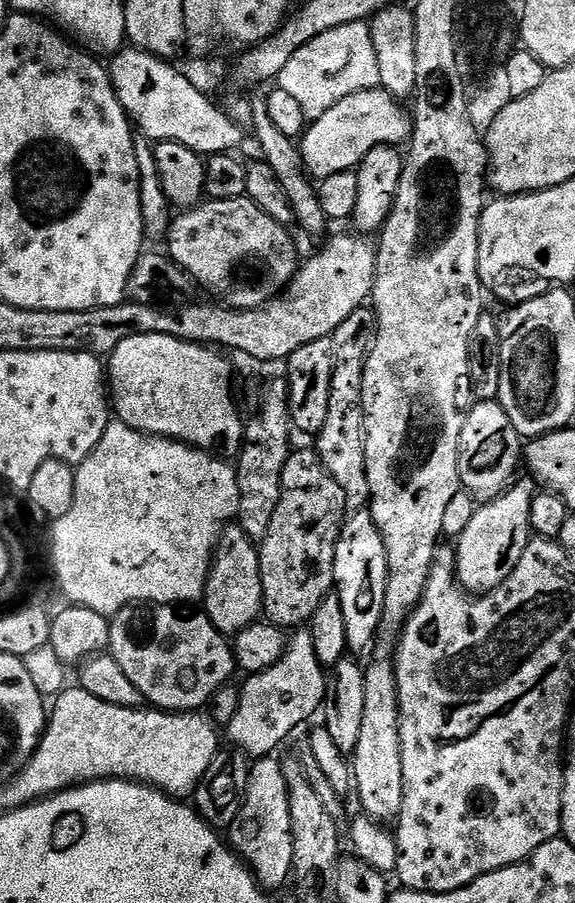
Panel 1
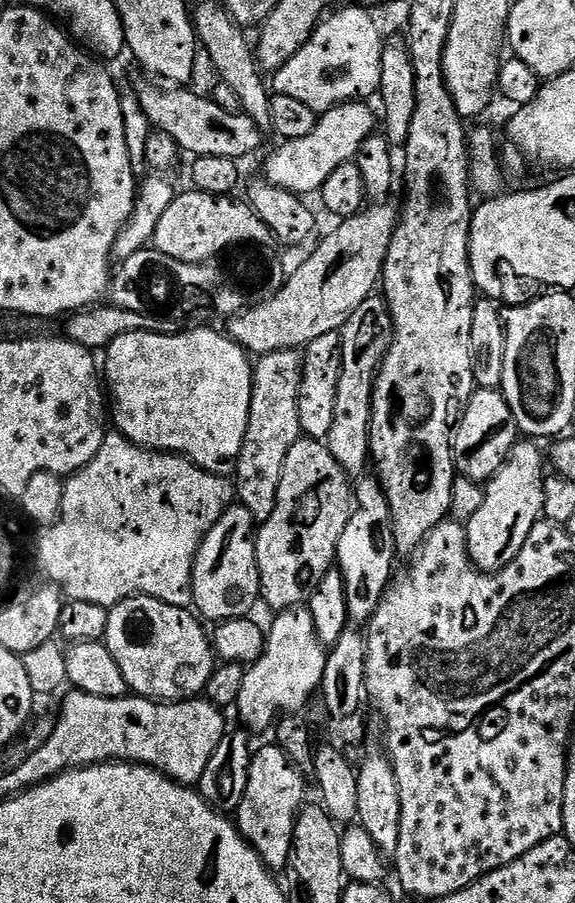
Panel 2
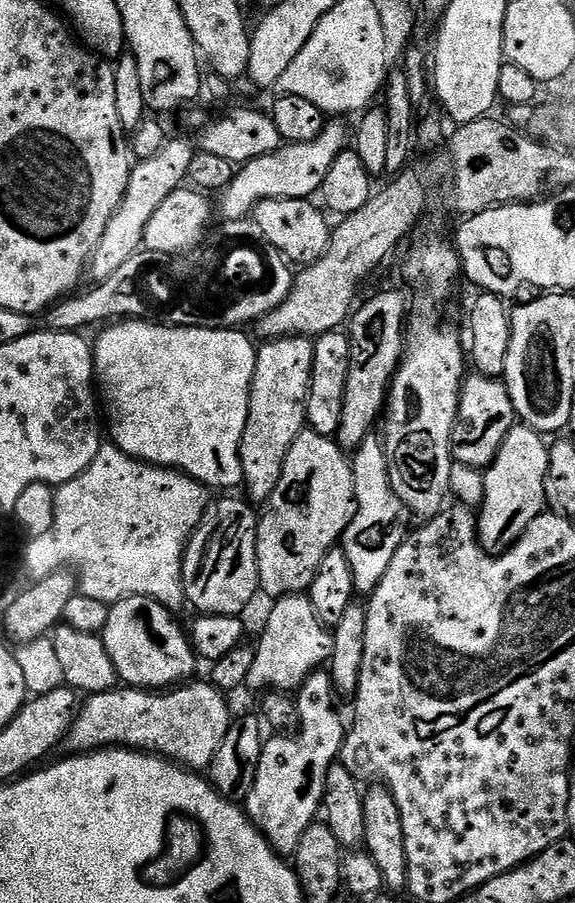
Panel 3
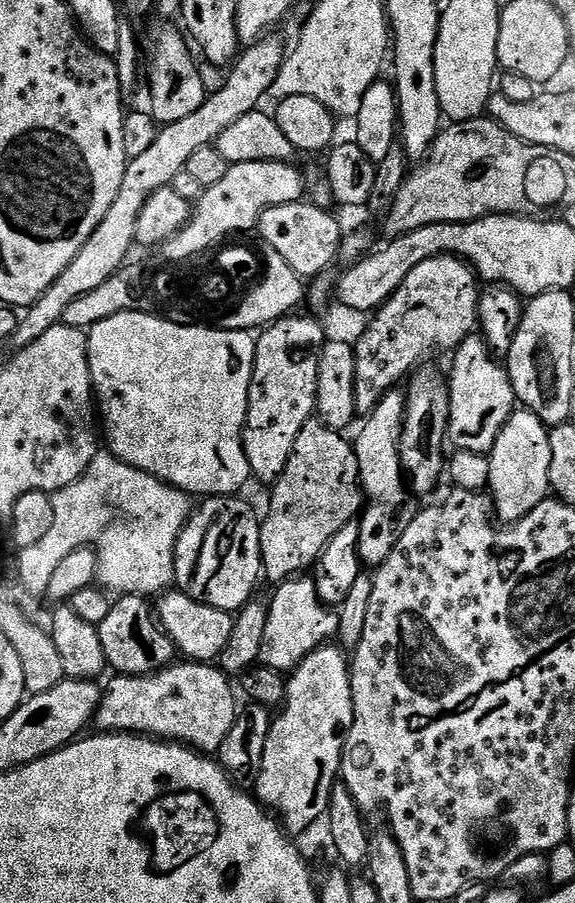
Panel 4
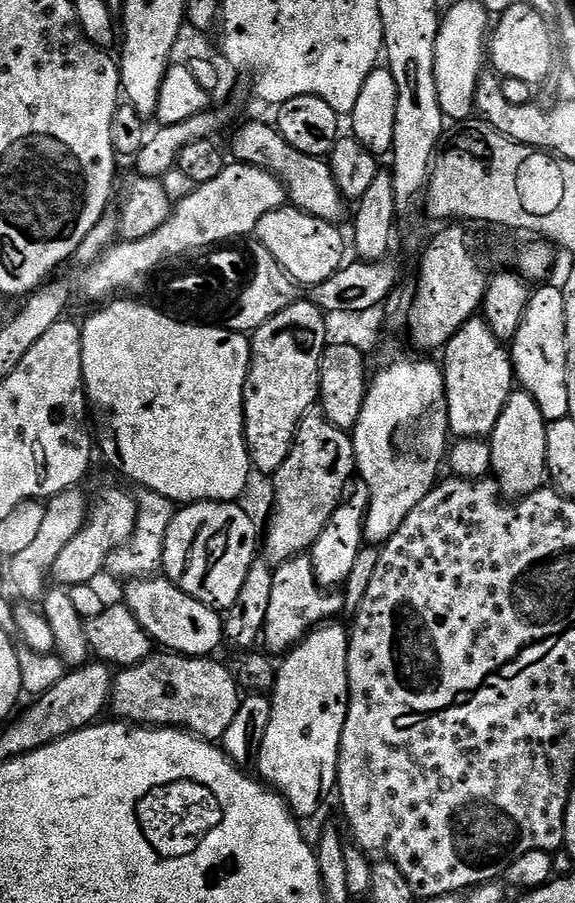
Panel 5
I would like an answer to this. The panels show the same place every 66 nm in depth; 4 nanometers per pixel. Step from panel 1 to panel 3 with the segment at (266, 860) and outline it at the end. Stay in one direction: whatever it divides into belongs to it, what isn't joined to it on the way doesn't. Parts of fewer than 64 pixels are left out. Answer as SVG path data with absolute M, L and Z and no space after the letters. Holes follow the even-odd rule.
M317 670L304 680L295 697L297 712L300 715L300 728L295 734L276 734L265 739L264 749L258 758L258 770L254 774L254 786L250 786L250 794L242 802L252 825L268 840L268 844L285 858L295 857L298 842L302 842L302 834L312 824L317 823L324 807L324 791L326 790L326 774L332 764L340 758L340 748L344 745L346 724L340 721L340 712L336 709L338 697L332 685L331 675L327 671Z

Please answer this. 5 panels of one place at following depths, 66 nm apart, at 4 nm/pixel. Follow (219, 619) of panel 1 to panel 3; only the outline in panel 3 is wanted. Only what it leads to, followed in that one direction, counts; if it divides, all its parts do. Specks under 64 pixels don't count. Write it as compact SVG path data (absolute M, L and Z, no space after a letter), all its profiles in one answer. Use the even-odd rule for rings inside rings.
M220 500L217 504L215 501L188 540L188 549L184 551L184 595L197 613L240 616L260 592L256 553L258 512L251 503L241 500Z

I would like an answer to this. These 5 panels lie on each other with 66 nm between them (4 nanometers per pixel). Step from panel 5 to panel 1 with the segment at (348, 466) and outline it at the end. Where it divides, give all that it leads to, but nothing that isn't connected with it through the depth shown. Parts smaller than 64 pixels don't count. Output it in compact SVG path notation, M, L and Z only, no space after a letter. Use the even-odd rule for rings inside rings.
M311 447L293 451L282 470L282 494L278 498L278 510L274 510L274 522L264 540L259 541L260 573L262 574L263 615L267 623L281 630L296 630L307 625L314 610L322 604L334 588L332 571L336 543L346 519L346 505L342 488L325 470L318 454Z

